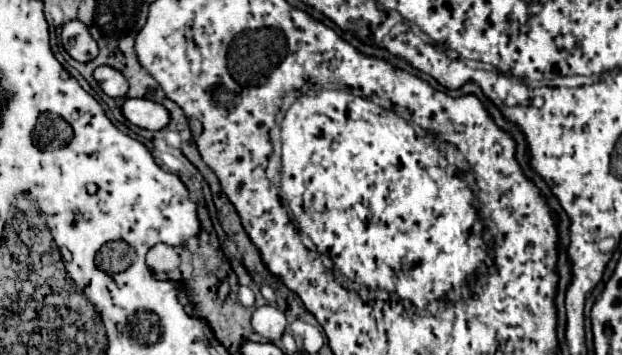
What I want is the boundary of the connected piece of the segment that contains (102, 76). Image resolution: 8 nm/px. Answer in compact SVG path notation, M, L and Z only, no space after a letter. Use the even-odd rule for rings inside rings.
M98 67L94 71L94 79L102 87L102 91L110 97L124 97L128 93L126 77L120 71L116 71L114 67Z

